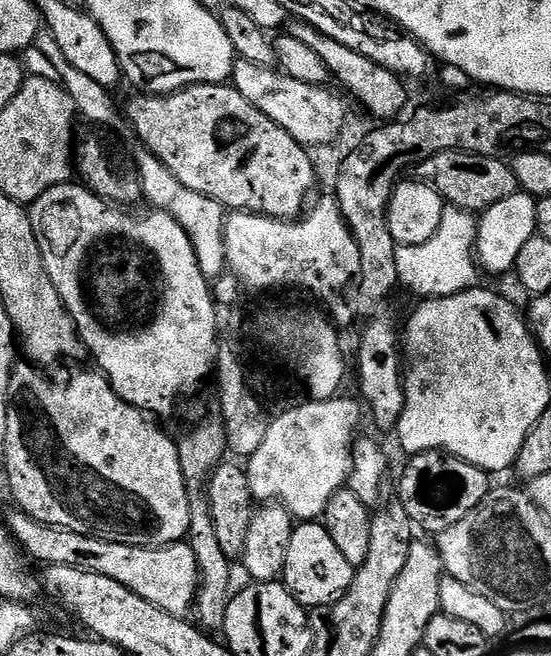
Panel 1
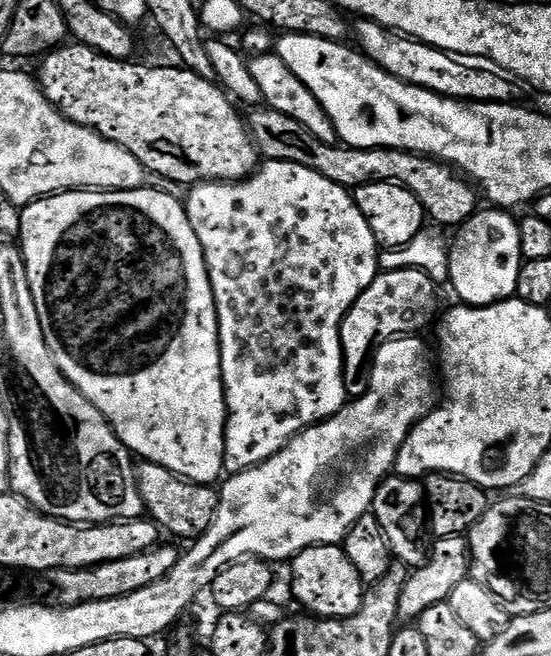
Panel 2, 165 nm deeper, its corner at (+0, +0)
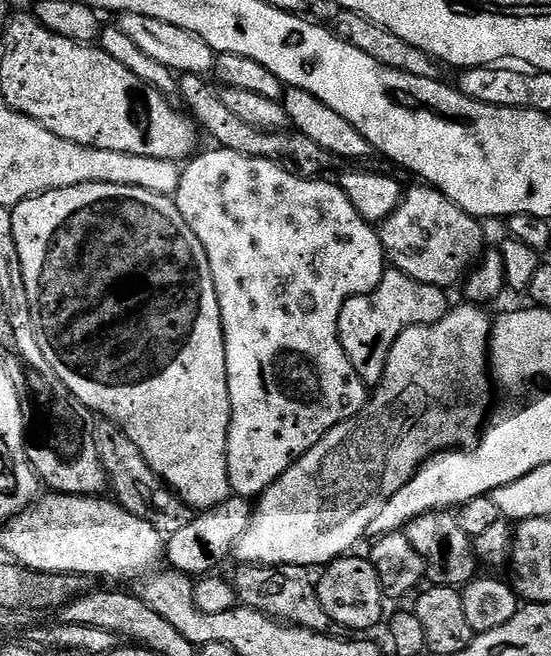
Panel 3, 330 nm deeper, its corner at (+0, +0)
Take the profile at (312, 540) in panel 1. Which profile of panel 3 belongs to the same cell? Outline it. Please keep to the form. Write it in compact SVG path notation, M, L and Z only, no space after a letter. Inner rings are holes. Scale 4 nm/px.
M357 554L339 556L323 569L324 572L316 580L318 598L322 602L322 610L330 614L333 625L349 628L349 633L364 634L367 628L372 628L380 619L383 621L386 597L378 582L378 570L374 570L371 559L364 560Z

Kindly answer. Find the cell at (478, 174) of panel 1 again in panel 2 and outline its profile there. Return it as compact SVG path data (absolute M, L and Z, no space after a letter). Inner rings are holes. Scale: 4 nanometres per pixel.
M256 106L249 112L252 113L246 116L246 127L252 135L257 153L264 160L285 160L298 166L306 166L322 174L322 178L330 178L330 182L349 190L371 184L397 184L408 188L410 194L414 194L414 198L422 202L427 219L436 223L433 225L443 226L445 229L459 229L460 225L478 211L477 189L453 165L397 148L349 148L339 142L318 142L318 138L314 138L314 134L310 134L306 126L294 122L294 118L286 118L286 114L278 114L278 110Z

